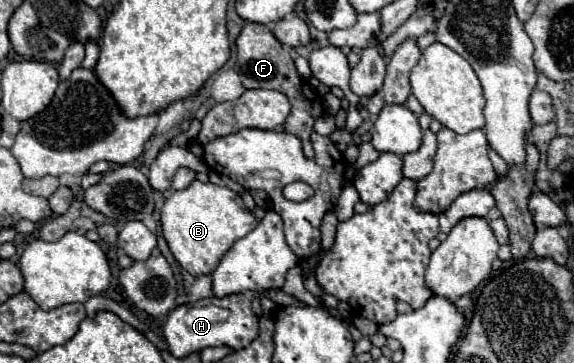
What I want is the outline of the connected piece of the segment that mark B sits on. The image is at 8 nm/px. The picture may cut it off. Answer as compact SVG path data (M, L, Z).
M198 179L182 191L172 191L160 211L160 223L172 255L194 277L210 275L222 255L258 225L236 191L214 183L200 183Z

